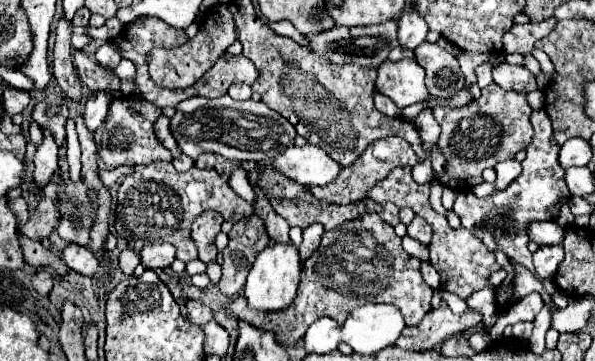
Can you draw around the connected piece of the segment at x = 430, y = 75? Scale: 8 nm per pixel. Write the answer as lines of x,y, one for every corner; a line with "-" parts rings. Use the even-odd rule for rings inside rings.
423,43
415,49
415,61
425,69
425,87
433,97
453,97
463,87
457,59
439,45

